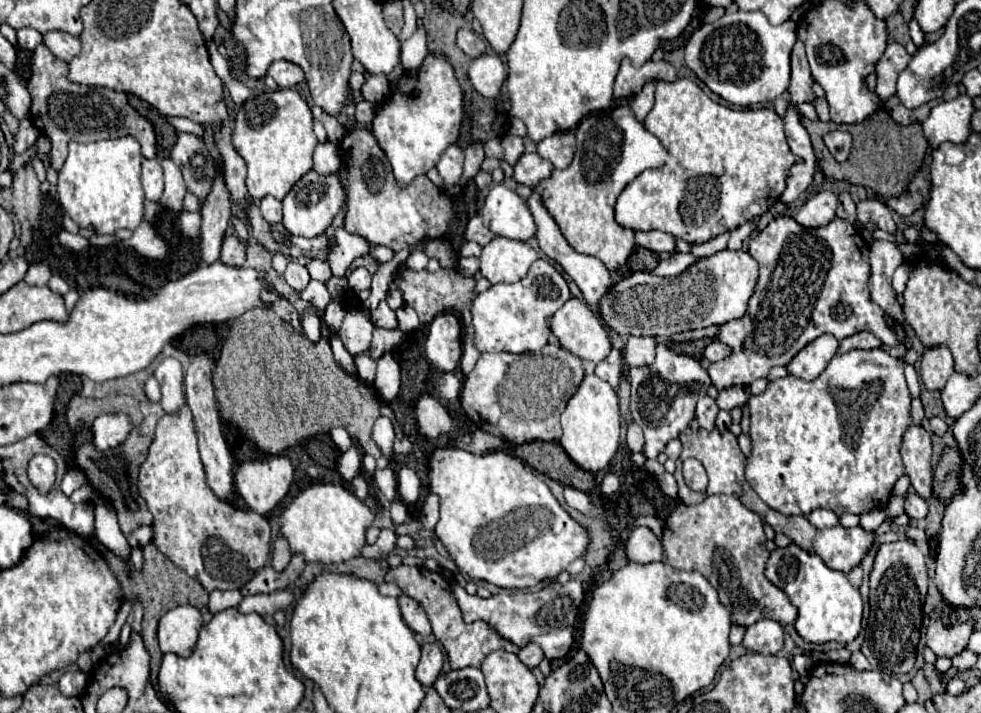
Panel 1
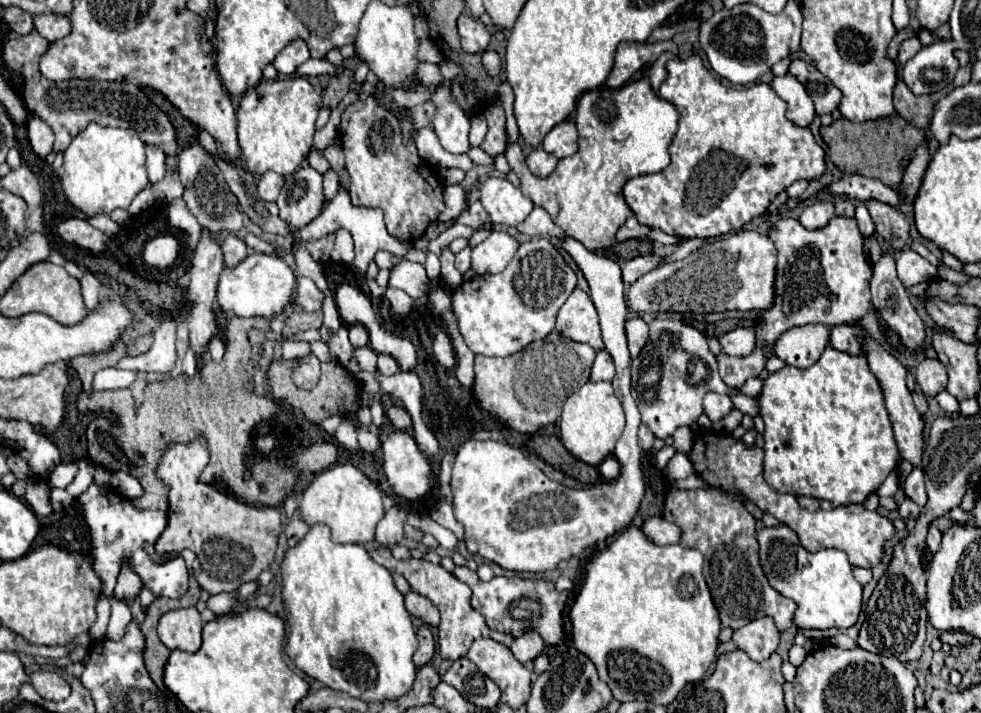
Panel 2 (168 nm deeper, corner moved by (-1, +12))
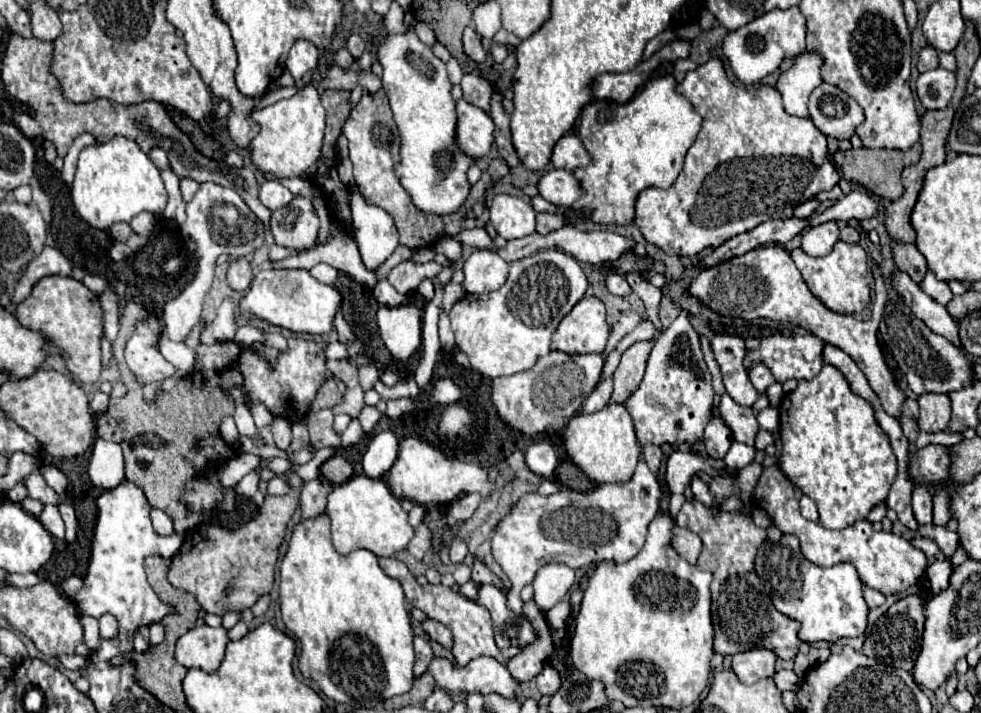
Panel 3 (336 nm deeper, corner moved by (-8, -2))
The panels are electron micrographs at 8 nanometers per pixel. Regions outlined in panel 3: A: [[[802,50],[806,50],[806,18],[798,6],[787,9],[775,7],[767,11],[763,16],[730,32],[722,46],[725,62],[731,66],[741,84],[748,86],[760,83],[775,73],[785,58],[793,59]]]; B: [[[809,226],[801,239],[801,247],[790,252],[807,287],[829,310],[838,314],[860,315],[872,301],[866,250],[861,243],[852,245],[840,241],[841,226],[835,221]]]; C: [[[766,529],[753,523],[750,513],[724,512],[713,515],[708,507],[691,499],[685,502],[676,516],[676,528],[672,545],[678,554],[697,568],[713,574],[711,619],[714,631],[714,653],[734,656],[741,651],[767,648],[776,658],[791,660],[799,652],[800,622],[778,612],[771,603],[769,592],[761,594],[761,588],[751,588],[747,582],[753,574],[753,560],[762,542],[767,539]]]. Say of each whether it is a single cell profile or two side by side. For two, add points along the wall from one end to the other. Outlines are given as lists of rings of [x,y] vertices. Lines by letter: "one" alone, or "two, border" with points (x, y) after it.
A: one
B: two, border (839, 241), (825, 255), (809, 255), (800, 249)
C: two, border (676, 527), (686, 526), (700, 538), (702, 547), (695, 562), (696, 564)

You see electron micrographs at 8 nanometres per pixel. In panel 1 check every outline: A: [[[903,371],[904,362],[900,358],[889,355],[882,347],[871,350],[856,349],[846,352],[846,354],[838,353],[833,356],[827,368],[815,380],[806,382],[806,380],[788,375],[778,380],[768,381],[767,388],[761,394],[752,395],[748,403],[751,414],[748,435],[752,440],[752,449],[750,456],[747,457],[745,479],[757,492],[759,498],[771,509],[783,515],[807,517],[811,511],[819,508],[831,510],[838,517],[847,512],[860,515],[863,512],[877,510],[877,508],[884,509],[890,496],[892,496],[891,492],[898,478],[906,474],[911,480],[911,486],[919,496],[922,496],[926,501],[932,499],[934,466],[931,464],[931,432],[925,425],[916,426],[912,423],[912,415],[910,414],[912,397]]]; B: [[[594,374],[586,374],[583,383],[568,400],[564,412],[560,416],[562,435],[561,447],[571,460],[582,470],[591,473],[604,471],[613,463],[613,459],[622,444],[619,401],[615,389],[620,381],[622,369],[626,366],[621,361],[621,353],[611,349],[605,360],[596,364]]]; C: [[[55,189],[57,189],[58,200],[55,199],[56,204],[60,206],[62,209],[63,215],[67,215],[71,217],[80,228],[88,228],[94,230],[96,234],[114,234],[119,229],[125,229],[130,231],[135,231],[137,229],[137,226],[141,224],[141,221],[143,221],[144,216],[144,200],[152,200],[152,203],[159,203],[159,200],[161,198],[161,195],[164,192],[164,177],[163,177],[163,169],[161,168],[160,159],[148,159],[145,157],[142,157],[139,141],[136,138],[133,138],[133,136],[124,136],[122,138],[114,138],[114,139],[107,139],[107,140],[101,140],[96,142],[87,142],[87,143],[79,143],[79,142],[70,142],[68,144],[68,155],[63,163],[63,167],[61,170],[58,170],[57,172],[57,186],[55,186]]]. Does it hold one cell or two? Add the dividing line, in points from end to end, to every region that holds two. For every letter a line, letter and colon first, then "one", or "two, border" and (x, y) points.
A: two, border (911, 422), (904, 429), (899, 446), (900, 458), (906, 473)
B: two, border (594, 375), (606, 381), (614, 389)
C: two, border (142, 157), (140, 179), (143, 195), (146, 198)

